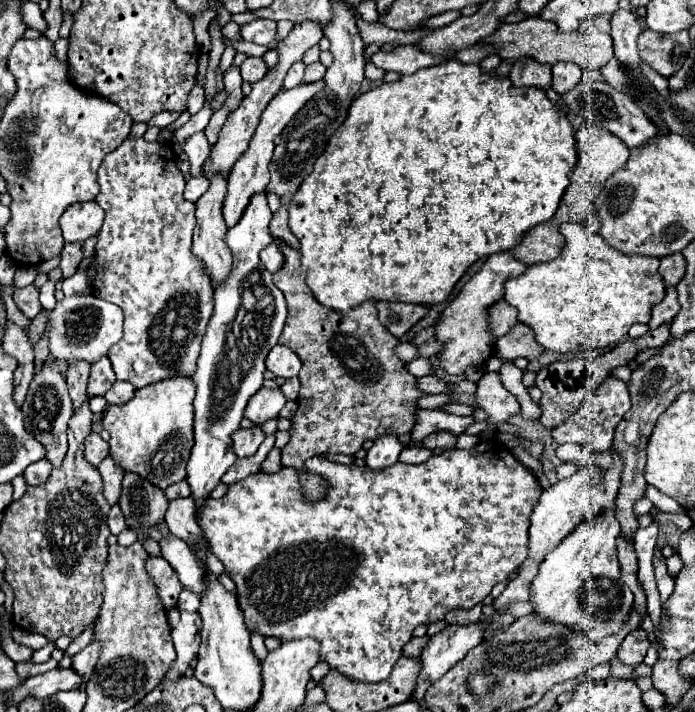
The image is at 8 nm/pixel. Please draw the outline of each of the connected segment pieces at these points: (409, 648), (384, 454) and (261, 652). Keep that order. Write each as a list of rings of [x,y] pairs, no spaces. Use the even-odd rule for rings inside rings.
[[[422,636],[422,638],[412,638],[406,646],[404,646],[404,656],[420,656],[422,654],[422,650],[424,650],[424,646],[428,644],[428,640],[430,640],[430,636]]]
[[[388,434],[388,436],[380,436],[378,440],[374,440],[374,446],[368,450],[366,454],[366,466],[368,468],[386,468],[398,462],[398,456],[402,452],[402,442],[398,440],[396,434]]]
[[[252,632],[252,650],[254,650],[254,654],[256,654],[260,660],[266,658],[268,650],[266,650],[266,646],[264,646],[264,636]]]

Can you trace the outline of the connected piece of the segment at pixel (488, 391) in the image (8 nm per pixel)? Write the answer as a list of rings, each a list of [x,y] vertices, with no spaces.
[[[488,372],[480,378],[474,408],[480,408],[488,414],[484,430],[486,434],[494,434],[498,424],[508,422],[512,416],[520,412],[518,400],[500,384],[498,372]]]

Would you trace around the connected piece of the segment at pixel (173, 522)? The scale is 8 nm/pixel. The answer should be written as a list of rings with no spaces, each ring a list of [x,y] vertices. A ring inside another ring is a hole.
[[[194,498],[172,500],[168,510],[166,510],[166,524],[174,536],[192,544],[192,548],[196,548],[196,552],[208,550],[208,542],[204,542],[202,528],[198,526],[198,520],[196,520]]]

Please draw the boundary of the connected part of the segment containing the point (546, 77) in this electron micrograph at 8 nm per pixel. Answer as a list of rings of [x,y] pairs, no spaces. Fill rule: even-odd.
[[[520,58],[514,62],[514,68],[510,72],[510,80],[514,86],[538,86],[548,88],[552,82],[550,64],[540,64],[532,58]]]

